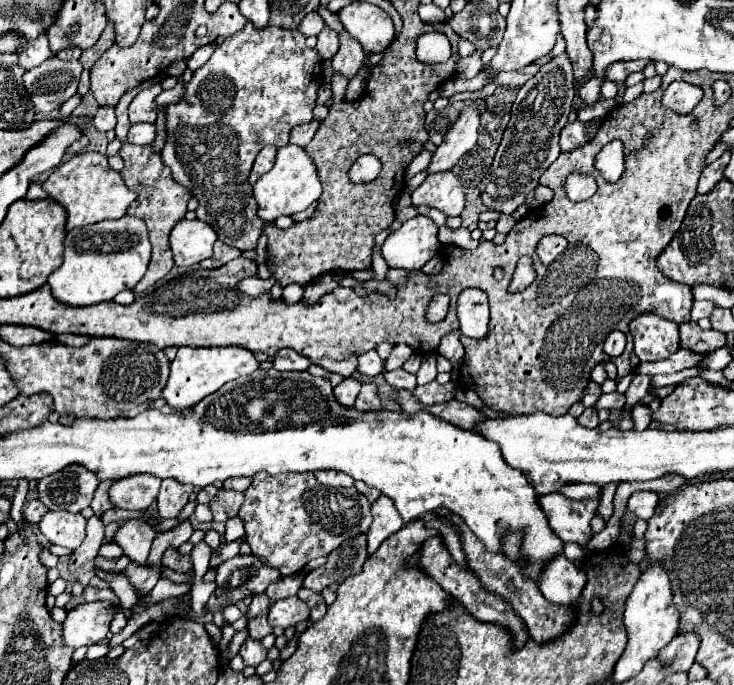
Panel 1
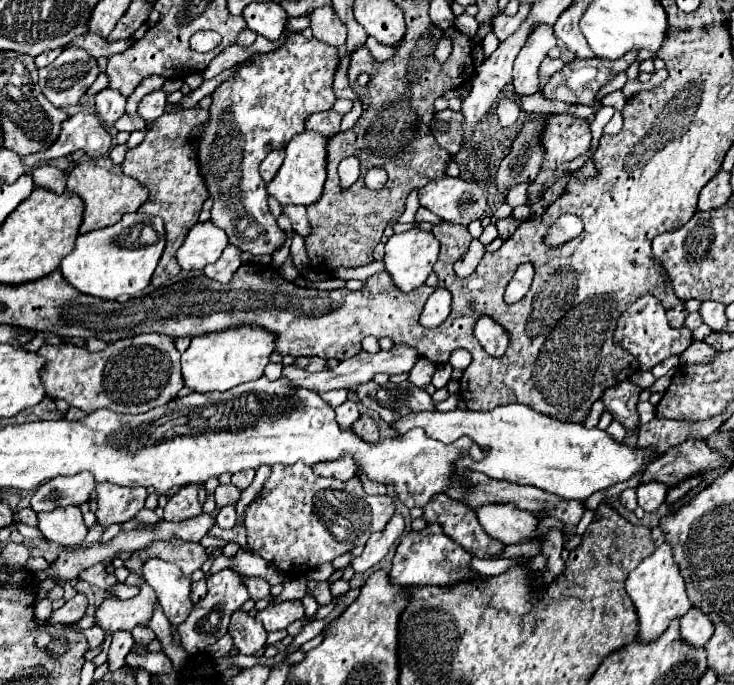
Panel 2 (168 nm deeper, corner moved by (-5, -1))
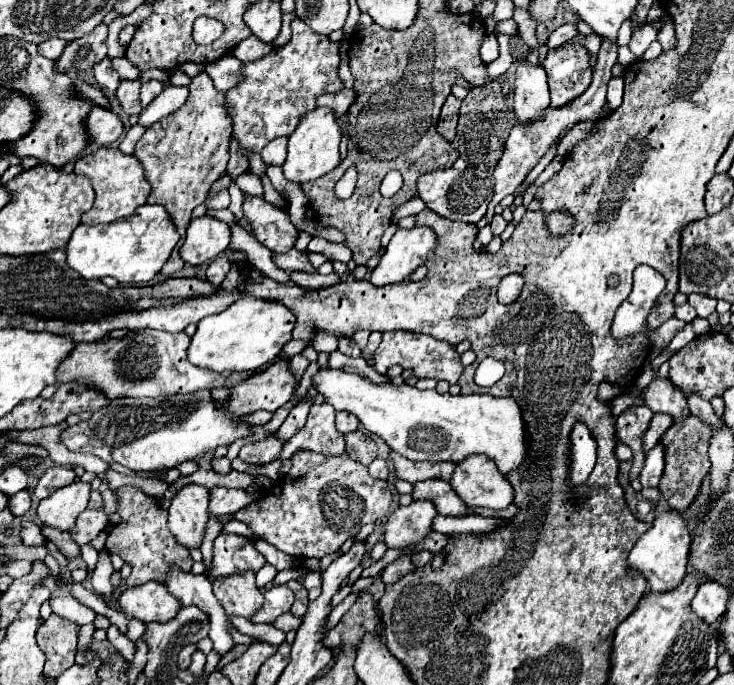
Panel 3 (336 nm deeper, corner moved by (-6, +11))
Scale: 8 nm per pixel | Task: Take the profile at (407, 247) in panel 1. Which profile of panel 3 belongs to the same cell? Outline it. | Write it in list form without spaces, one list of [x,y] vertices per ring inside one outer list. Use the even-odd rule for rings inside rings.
[[[414,226],[410,230],[400,228],[384,256],[380,258],[378,266],[372,270],[372,284],[376,286],[386,286],[386,284],[396,284],[404,282],[416,268],[420,268],[428,252],[438,246],[438,238],[428,226]]]

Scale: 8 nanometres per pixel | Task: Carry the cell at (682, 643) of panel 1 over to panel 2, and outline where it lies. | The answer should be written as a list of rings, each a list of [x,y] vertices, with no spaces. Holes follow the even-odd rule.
[[[691,606],[689,612],[681,618],[681,636],[695,648],[705,646],[705,642],[713,636],[713,630],[715,628],[711,620],[701,612],[701,608]]]

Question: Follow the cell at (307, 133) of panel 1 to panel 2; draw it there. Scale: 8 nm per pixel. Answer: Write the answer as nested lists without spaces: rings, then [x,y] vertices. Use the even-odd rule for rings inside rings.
[[[327,110],[327,112],[317,112],[311,114],[307,118],[307,130],[315,130],[321,132],[325,136],[335,136],[339,132],[339,124],[341,124],[341,114],[337,114],[335,110]]]

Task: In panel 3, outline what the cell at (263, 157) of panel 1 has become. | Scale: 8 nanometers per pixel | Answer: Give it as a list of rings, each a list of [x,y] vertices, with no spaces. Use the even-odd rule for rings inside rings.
[[[274,138],[262,150],[262,160],[270,166],[282,166],[286,160],[286,138]]]

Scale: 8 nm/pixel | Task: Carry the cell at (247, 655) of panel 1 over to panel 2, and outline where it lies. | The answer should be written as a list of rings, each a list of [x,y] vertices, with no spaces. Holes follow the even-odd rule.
[[[243,610],[233,612],[231,624],[229,624],[229,634],[241,654],[253,654],[253,652],[261,650],[267,640],[267,632],[265,632],[263,624],[259,620],[255,620],[255,616],[251,616],[249,612],[243,612]]]

